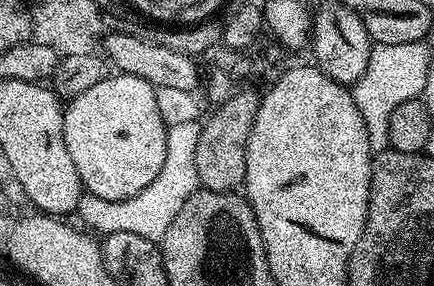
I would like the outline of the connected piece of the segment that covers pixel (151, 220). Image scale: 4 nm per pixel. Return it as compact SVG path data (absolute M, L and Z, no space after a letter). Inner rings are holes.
M196 118L167 127L166 162L162 162L162 170L158 170L154 182L150 182L146 190L125 200L103 200L98 198L98 194L85 191L75 210L75 215L80 216L79 223L89 233L99 234L101 237L110 234L139 234L141 238L163 241L166 230L170 230L170 222L174 222L174 214L178 214L178 210L182 210L186 203L186 198L190 198L190 194L200 188L198 166L194 166L194 150L198 150L201 127L201 121L196 121Z

